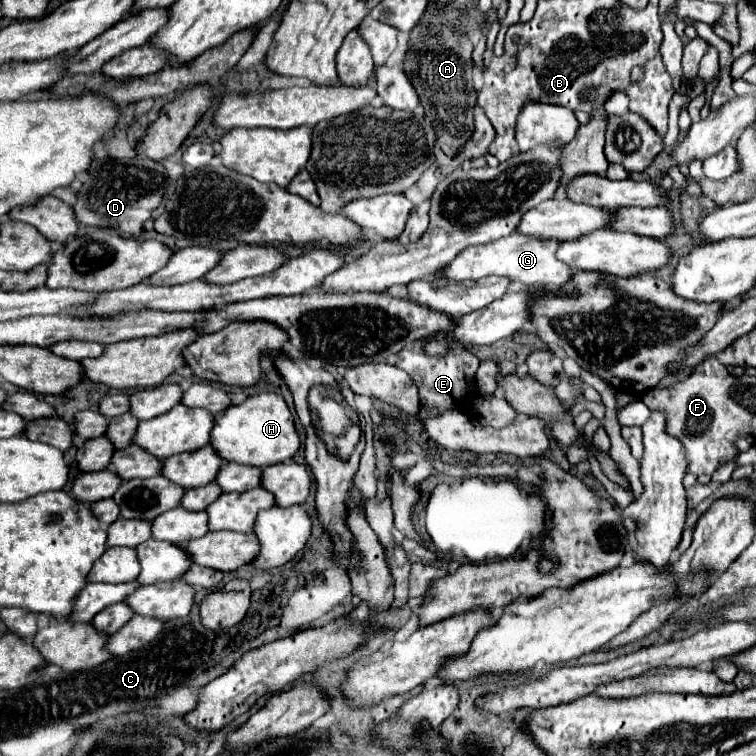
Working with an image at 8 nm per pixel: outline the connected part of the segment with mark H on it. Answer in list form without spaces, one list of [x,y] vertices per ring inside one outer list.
[[[261,392],[247,398],[239,406],[229,406],[225,414],[215,420],[211,444],[217,454],[227,462],[263,468],[291,460],[297,454],[301,440],[295,428],[295,418],[287,408],[283,396],[275,392]]]

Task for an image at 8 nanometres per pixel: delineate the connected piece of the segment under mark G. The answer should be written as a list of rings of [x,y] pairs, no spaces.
[[[515,234],[505,236],[505,240],[493,240],[493,244],[481,244],[473,248],[465,248],[465,252],[459,252],[449,266],[441,270],[443,278],[447,280],[479,280],[483,276],[505,276],[511,282],[519,282],[525,286],[549,286],[549,288],[559,288],[565,284],[573,272],[567,268],[567,264],[559,262],[555,258],[559,242],[555,240],[533,240],[529,236]]]

